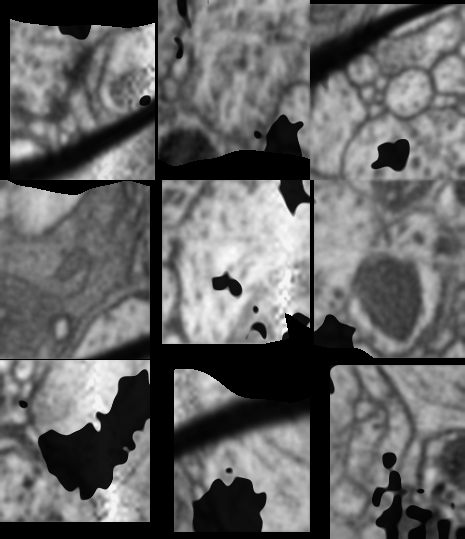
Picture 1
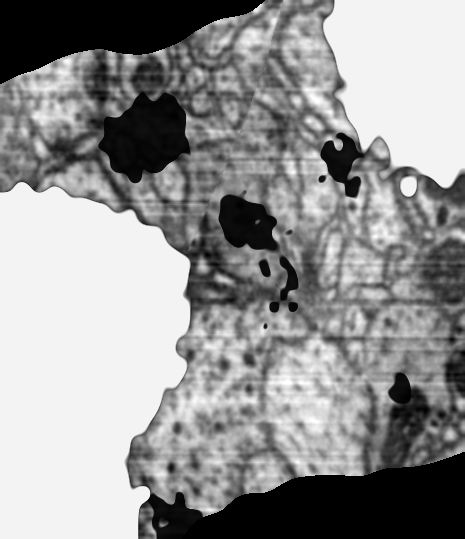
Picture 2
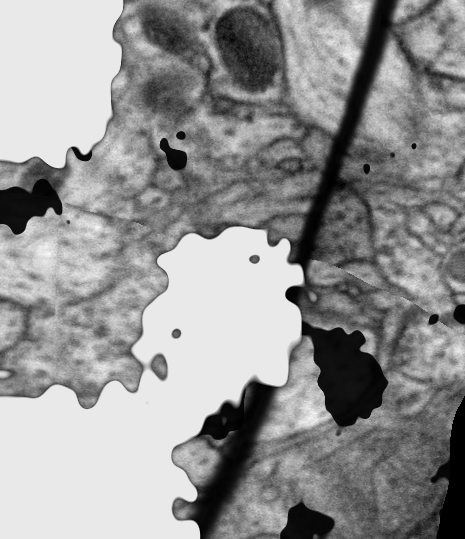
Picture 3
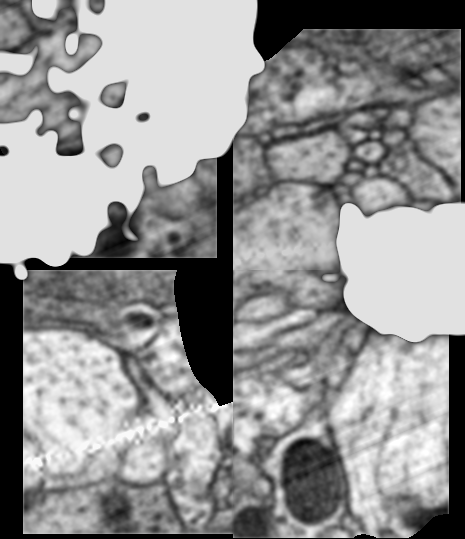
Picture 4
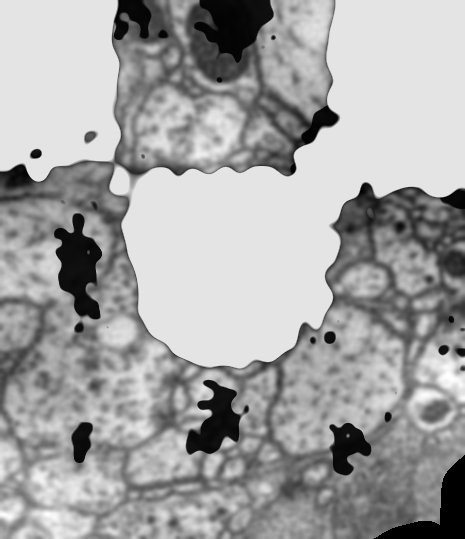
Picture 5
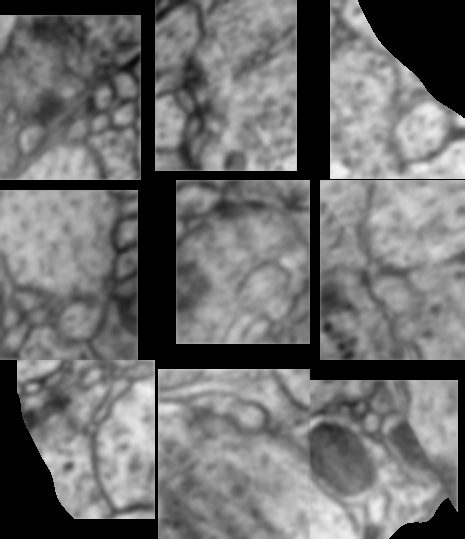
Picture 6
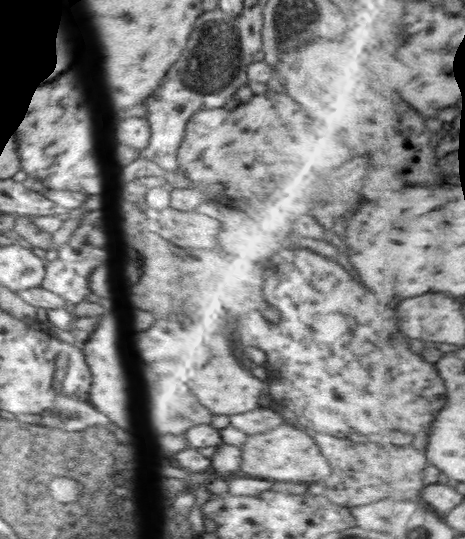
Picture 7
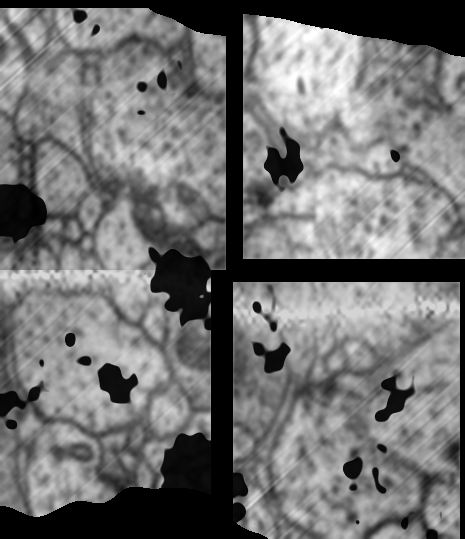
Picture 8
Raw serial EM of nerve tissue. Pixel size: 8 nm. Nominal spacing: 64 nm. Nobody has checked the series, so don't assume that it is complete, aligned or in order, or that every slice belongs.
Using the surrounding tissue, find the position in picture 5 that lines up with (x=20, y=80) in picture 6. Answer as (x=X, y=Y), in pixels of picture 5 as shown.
(x=299, y=522)

